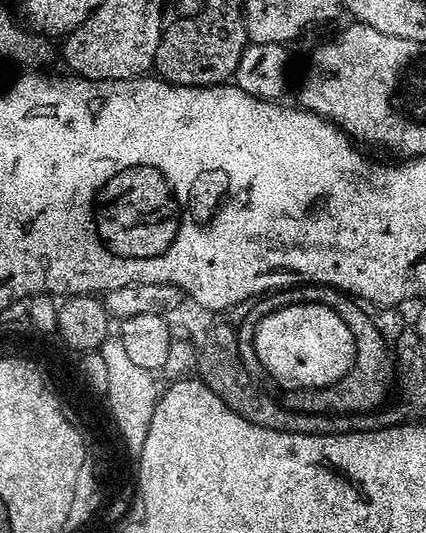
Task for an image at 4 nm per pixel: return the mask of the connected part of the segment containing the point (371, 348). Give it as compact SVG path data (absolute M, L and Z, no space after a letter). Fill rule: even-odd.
M303 284L299 287L281 288L278 291L268 292L267 295L259 296L253 300L241 323L238 323L237 332L242 334L242 345L248 345L248 341L255 341L256 327L266 316L272 312L278 312L282 308L293 306L326 306L341 318L342 323L350 331L354 343L355 357L349 371L364 371L364 375L349 375L348 372L328 387L316 388L313 391L299 389L287 390L281 396L280 402L290 412L302 415L337 415L363 414L372 411L372 403L376 399L385 400L380 394L380 359L390 353L385 336L372 323L366 310L355 298L346 295L334 287L322 287L316 284ZM380 347L387 347L380 351Z

